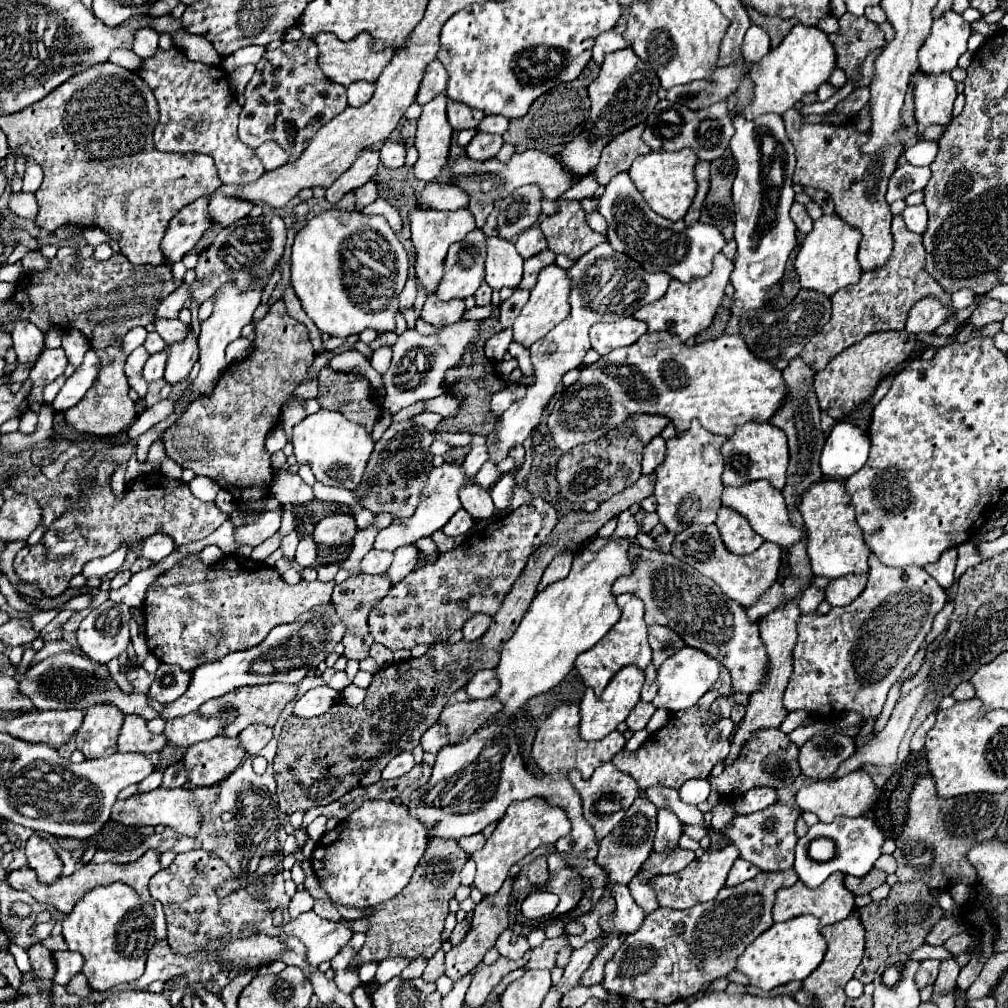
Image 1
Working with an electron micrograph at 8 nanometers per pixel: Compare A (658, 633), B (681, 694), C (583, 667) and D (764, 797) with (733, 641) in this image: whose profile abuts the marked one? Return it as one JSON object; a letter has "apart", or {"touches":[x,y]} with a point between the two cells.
{"A":{"touches":[670,629]},"B":{"touches":[705,653]},"C":{"touches":[640,599]},"D":"apart"}

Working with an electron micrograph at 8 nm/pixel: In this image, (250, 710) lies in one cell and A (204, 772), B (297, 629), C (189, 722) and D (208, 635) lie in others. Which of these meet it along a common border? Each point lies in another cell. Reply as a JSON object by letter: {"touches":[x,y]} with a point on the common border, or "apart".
{"A":{"touches":[229,736]},"B":{"touches":[248,685]},"C":{"touches":[221,716]},"D":"apart"}

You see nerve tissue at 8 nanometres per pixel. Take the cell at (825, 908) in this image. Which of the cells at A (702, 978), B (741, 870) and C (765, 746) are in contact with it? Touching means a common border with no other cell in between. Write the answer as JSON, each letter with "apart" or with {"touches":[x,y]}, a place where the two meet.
{"A":{"touches":[775,899]},"B":"apart","C":"apart"}

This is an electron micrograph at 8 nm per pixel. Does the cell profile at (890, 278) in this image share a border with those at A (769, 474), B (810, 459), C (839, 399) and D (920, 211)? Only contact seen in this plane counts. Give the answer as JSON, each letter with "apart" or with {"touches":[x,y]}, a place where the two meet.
{"A":"apart","B":{"touches":[806,364]},"C":{"touches":[856,343]},"D":{"touches":[908,228]}}

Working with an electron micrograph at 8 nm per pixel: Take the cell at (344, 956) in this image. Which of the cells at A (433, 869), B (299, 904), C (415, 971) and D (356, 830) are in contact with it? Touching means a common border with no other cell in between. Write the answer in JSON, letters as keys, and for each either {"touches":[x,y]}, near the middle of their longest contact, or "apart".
{"A":{"touches":[359,951]},"B":"apart","C":"apart","D":"apart"}

